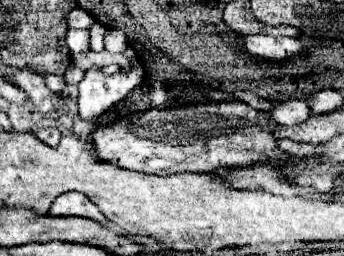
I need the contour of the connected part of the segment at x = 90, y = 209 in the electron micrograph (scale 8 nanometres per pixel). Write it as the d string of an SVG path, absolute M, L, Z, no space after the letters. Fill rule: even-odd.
M80 193L58 195L52 203L52 207L48 209L48 215L54 215L54 217L70 217L70 215L88 217L88 219L94 219L102 225L108 225L108 221L100 213L100 209L86 195L80 195Z

